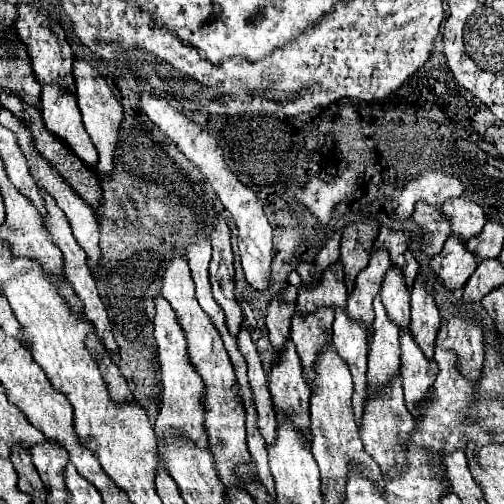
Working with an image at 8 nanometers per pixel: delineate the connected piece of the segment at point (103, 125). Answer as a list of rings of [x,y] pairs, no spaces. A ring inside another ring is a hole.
[[[75,57],[75,67],[73,67],[73,75],[75,75],[75,95],[77,95],[77,105],[83,113],[83,125],[91,137],[91,141],[95,143],[97,151],[99,151],[99,163],[97,163],[97,171],[101,175],[109,173],[113,169],[113,149],[115,143],[119,139],[119,125],[123,119],[123,107],[119,105],[119,101],[115,99],[113,91],[109,89],[107,81],[99,75],[99,71],[85,59]]]

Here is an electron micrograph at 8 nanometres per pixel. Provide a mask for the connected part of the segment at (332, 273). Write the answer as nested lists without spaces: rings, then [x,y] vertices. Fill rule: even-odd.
[[[337,261],[331,269],[327,269],[315,287],[301,287],[297,297],[297,307],[301,313],[311,313],[321,305],[327,307],[345,307],[347,289],[343,281],[343,265]]]

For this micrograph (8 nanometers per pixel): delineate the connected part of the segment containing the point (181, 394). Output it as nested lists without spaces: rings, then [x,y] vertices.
[[[157,295],[153,299],[155,303],[155,319],[153,319],[153,337],[159,347],[159,365],[161,365],[161,411],[155,419],[155,433],[165,435],[173,431],[181,431],[189,439],[195,439],[199,447],[207,443],[207,431],[203,427],[203,379],[199,379],[199,373],[191,367],[187,359],[187,337],[183,335],[183,327],[179,327],[179,321],[175,319],[175,311],[171,311],[171,305],[163,295]]]

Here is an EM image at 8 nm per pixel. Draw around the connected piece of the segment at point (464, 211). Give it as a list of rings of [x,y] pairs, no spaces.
[[[465,197],[447,199],[447,203],[441,205],[441,211],[451,219],[451,229],[463,239],[471,239],[473,235],[477,235],[487,221],[483,207]]]

